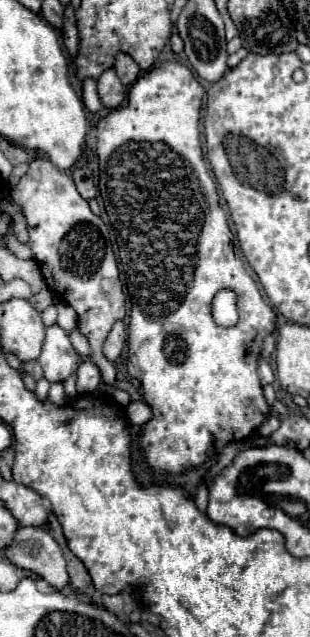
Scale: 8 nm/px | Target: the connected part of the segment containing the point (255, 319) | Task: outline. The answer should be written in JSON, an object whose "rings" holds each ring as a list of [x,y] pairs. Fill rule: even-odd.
{"rings":[[[166,61],[160,67],[154,67],[148,73],[144,73],[130,87],[128,105],[110,111],[98,123],[100,195],[104,199],[104,207],[106,207],[106,213],[110,217],[110,223],[114,225],[114,231],[116,231],[116,241],[118,241],[118,251],[120,251],[120,263],[122,263],[122,269],[124,269],[124,275],[126,275],[126,283],[128,283],[128,293],[130,293],[130,299],[132,299],[132,317],[130,317],[130,329],[128,329],[128,373],[134,379],[140,381],[140,385],[142,385],[142,397],[144,397],[146,405],[152,409],[152,419],[146,421],[140,427],[140,431],[138,431],[138,449],[142,453],[142,461],[148,465],[148,469],[154,475],[164,475],[164,473],[178,475],[178,473],[182,473],[186,469],[196,469],[196,467],[204,465],[208,461],[208,451],[210,449],[216,455],[220,455],[220,451],[226,445],[244,441],[246,437],[250,437],[252,433],[256,433],[260,429],[260,425],[268,419],[268,413],[270,413],[270,407],[268,407],[268,403],[266,403],[266,399],[262,395],[262,387],[260,387],[260,381],[258,381],[256,365],[260,361],[264,337],[275,330],[277,320],[276,311],[272,304],[262,299],[264,287],[262,287],[258,275],[254,273],[254,269],[250,267],[250,263],[248,263],[240,250],[234,251],[235,238],[230,233],[230,229],[228,229],[226,213],[220,207],[216,185],[210,179],[208,169],[204,165],[204,157],[202,157],[202,149],[200,149],[200,131],[198,131],[202,95],[204,95],[204,89],[200,87],[198,79],[194,77],[194,73],[186,65]],[[222,287],[228,287],[228,289],[236,291],[236,295],[238,295],[240,321],[238,321],[236,327],[220,327],[212,319],[210,303],[212,303],[214,293],[218,289],[222,289]]]}

